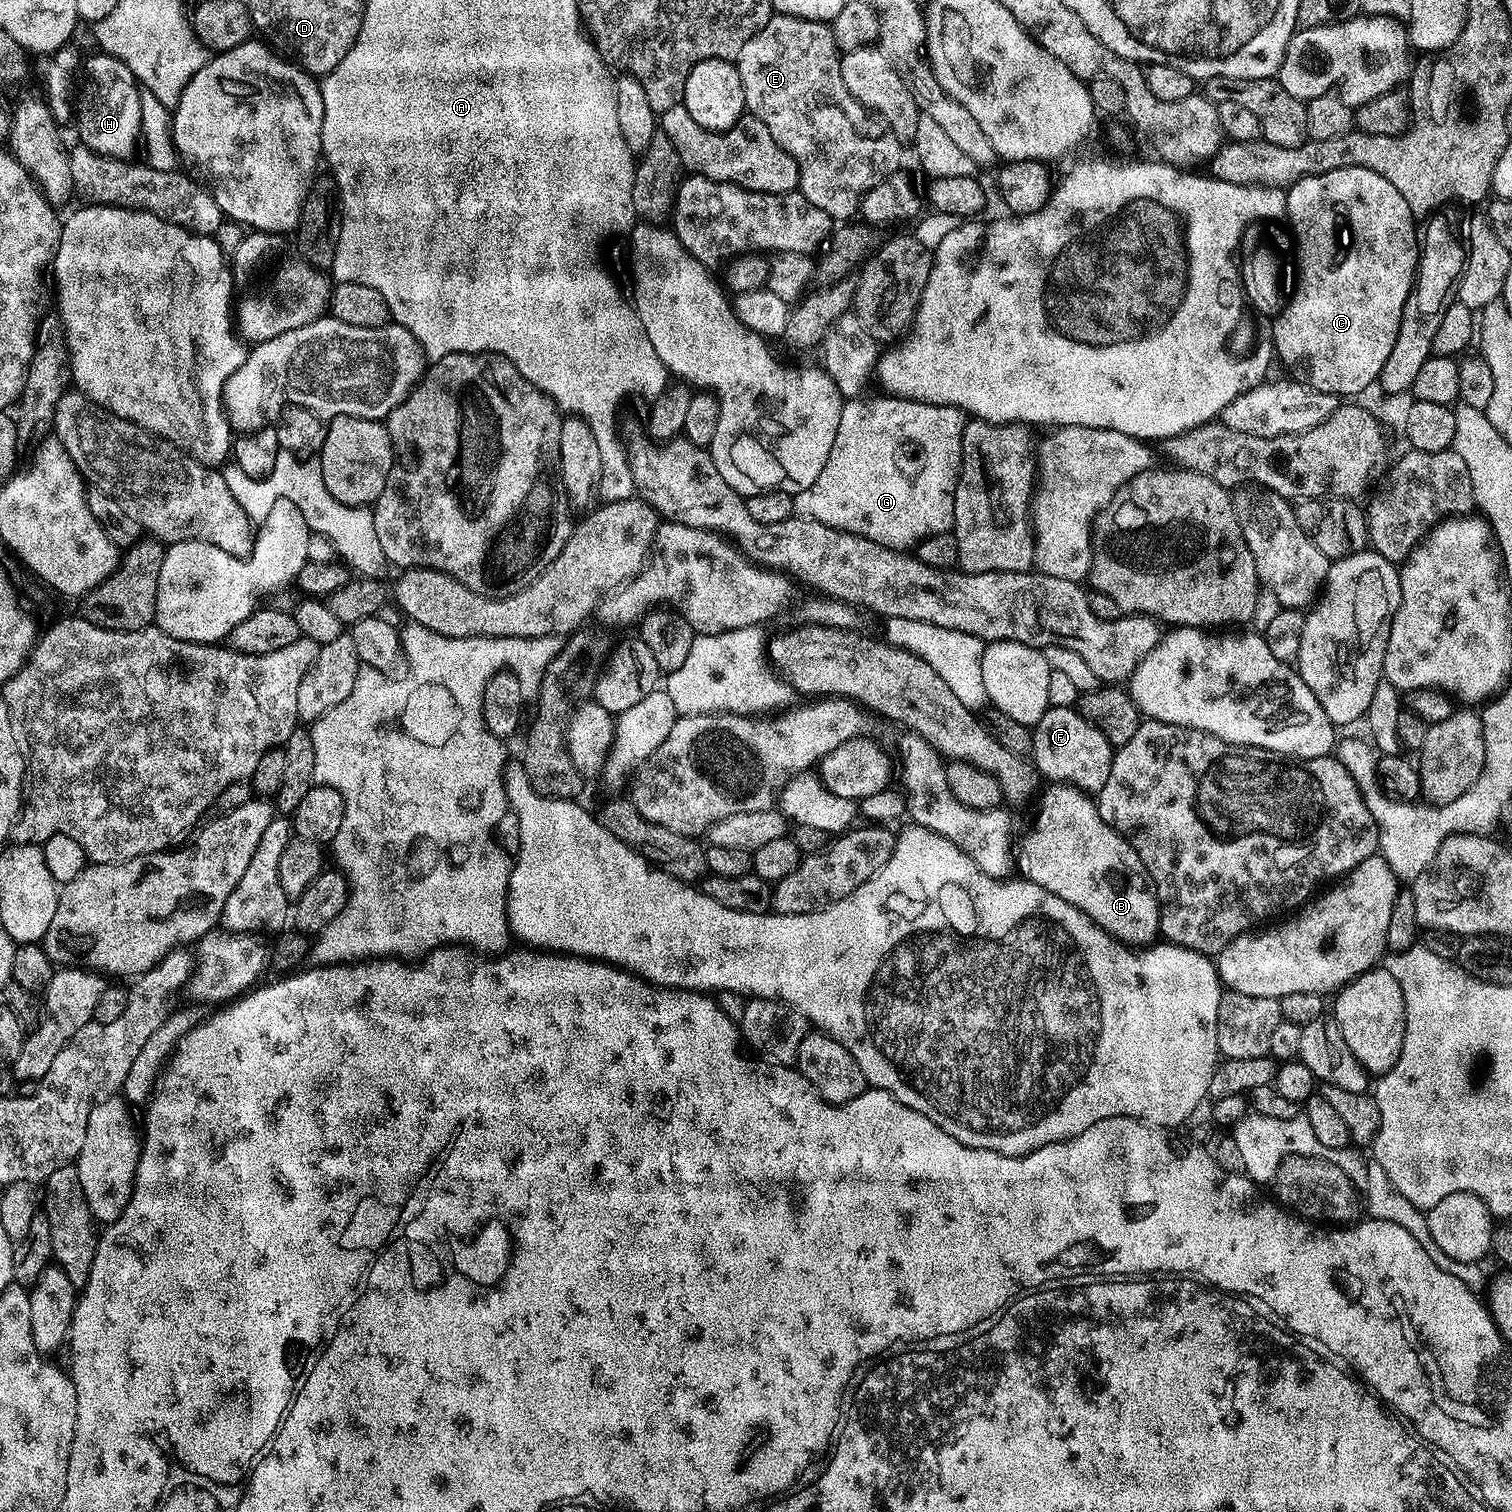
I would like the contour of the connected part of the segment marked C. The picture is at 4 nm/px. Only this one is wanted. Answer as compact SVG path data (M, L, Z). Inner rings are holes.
M1343 168L1330 170L1326 174L1307 176L1302 178L1291 188L1287 189L1288 211L1286 220L1292 223L1290 235L1294 241L1294 253L1300 263L1300 281L1296 284L1296 293L1291 293L1290 299L1285 303L1280 315L1271 321L1272 344L1276 347L1276 356L1293 372L1297 381L1303 382L1309 388L1334 394L1341 398L1356 398L1359 392L1364 392L1368 387L1375 385L1380 378L1382 366L1386 366L1386 358L1390 358L1390 350L1394 350L1394 342L1398 338L1398 326L1402 322L1404 307L1410 302L1414 291L1420 248L1418 247L1417 221L1414 219L1410 206L1406 206L1406 198L1382 178L1382 174L1374 174L1374 170L1365 168Z

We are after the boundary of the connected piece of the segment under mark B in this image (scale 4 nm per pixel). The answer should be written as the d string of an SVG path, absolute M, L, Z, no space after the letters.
M1052 782L1052 783L1049 783L1047 787L1048 789L1046 789L1045 792L1042 793L1040 796L1040 809L1037 810L1036 817L1034 817L1032 820L1032 829L1030 829L1029 832L1026 833L1025 836L1021 838L1021 840L1020 840L1020 837L1018 840L1018 868L1021 868L1021 870L1024 871L1021 873L1023 873L1026 879L1029 880L1030 882L1034 882L1038 886L1042 886L1046 890L1050 890L1050 894L1058 894L1058 898L1062 898L1062 902L1070 902L1070 906L1074 906L1078 910L1082 910L1082 914L1086 914L1086 918L1090 918L1091 920L1093 920L1094 923L1097 926L1099 926L1099 928L1101 928L1102 930L1106 930L1113 938L1115 938L1115 940L1118 940L1121 943L1127 944L1129 946L1151 945L1153 941L1157 939L1157 936L1160 930L1160 904L1156 900L1156 894L1152 890L1152 886L1148 877L1144 875L1144 867L1141 866L1140 860L1138 859L1138 857L1136 857L1135 852L1129 849L1127 840L1125 840L1123 836L1119 836L1118 833L1116 833L1116 831L1114 831L1114 829L1111 828L1107 824L1107 822L1105 822L1105 820L1101 818L1101 816L1098 814L1098 810L1096 809L1096 801L1095 799L1093 799L1091 795L1089 795L1089 793L1082 792L1080 791L1080 789L1074 788L1070 784L1058 784L1058 783Z

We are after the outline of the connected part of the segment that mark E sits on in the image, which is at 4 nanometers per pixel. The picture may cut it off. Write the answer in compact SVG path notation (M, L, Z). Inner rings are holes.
M773 14L770 22L766 22L766 26L762 26L762 30L758 30L758 34L754 34L746 46L742 46L734 63L742 78L745 109L766 122L766 130L770 130L777 146L792 155L794 162L798 162L798 190L810 202L814 202L818 210L826 210L833 221L848 222L855 214L856 207L857 212L861 207L860 199L871 188L879 184L881 187L889 176L901 171L902 142L876 113L862 106L862 102L858 102L858 98L846 90L846 82L842 82L841 55L831 27L825 21Z

